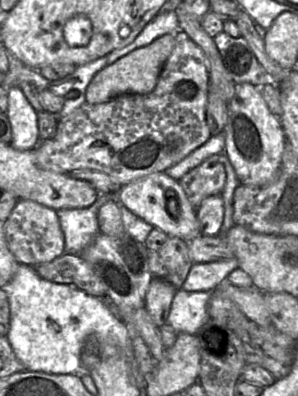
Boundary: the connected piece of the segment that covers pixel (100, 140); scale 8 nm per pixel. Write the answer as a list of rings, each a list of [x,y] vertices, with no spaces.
[[[183,31],[175,33],[175,45],[155,88],[147,94],[124,94],[99,104],[83,103],[72,113],[60,117],[56,135],[42,140],[34,148],[39,168],[68,174],[73,170],[101,171],[118,185],[163,172],[177,164],[212,136],[206,121],[209,74],[202,49]]]

